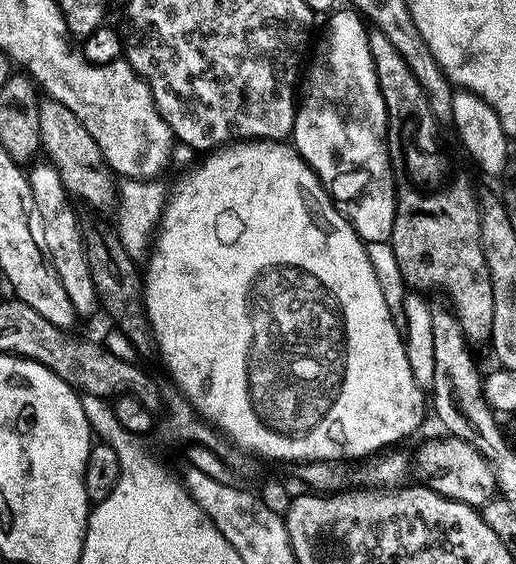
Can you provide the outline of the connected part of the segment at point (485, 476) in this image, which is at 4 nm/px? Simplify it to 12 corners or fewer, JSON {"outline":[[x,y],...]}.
{"outline":[[433,440],[415,456],[424,487],[480,506],[498,495],[474,444]]}

